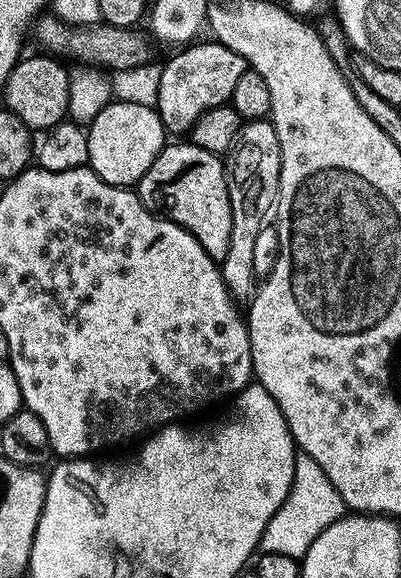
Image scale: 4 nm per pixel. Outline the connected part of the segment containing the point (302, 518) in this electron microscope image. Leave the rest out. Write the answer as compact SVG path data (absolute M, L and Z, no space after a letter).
M296 455L291 492L285 498L285 502L281 502L277 514L269 518L259 539L259 548L263 552L289 554L301 558L307 553L309 546L313 546L317 534L333 526L333 522L340 520L344 514L345 505L341 494L337 494L333 482L329 482L329 477L325 475L325 470L321 470L321 466L313 462L313 458Z

